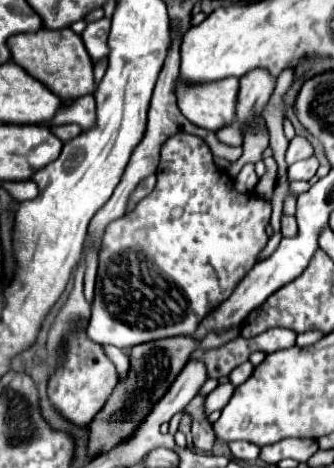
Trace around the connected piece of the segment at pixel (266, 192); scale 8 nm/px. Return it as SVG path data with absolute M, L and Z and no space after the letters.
M263 158L265 166L267 166L267 174L257 182L255 186L255 194L259 194L261 198L267 198L271 200L273 196L273 188L275 188L275 180L277 180L277 164L275 164L275 158Z

